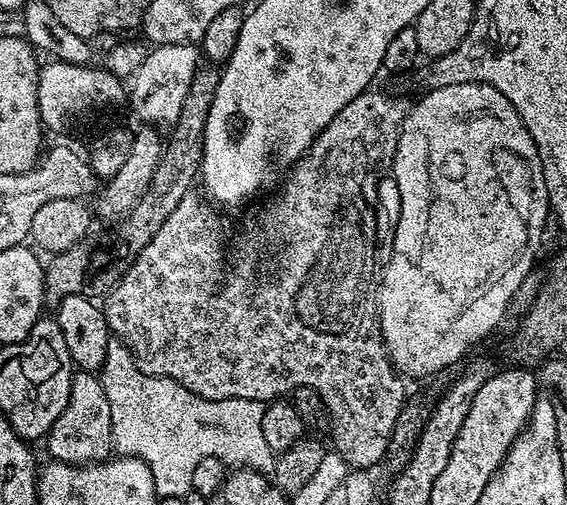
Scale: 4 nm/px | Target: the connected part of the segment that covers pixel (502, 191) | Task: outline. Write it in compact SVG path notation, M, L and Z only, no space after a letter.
M467 81L466 83L454 83L454 87L438 87L437 89L427 90L423 94L417 105L413 104L409 108L407 117L404 118L402 127L400 128L400 138L398 139L398 147L396 154L392 160L390 170L391 176L396 176L396 189L400 192L400 218L396 221L396 234L392 237L392 254L388 257L388 266L383 266L382 272L378 277L378 304L380 306L380 332L384 335L384 346L388 348L388 357L392 360L393 365L401 374L412 377L428 377L431 373L440 373L443 369L448 369L451 365L459 366L465 360L464 356L479 343L483 337L488 337L500 325L500 320L512 309L512 300L518 291L518 287L522 287L522 279L526 279L526 275L530 275L537 268L536 256L540 253L540 240L544 237L544 224L550 221L550 206L548 203L548 192L546 191L546 179L544 178L544 168L542 167L542 159L538 155L538 147L534 147L534 139L530 139L530 131L526 131L526 127L522 123L522 119L518 115L518 111L514 111L514 103L510 103L510 99L506 99L506 95L502 95L502 91L498 91L494 87L490 87L486 83L478 83L477 81Z

